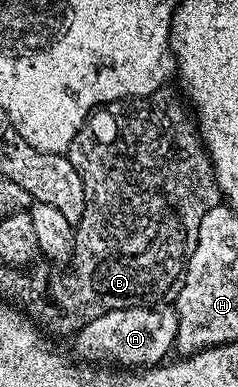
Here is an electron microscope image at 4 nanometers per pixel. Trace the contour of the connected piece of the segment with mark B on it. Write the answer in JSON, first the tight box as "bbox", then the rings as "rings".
{"bbox":[68,87,222,309],"rings":[[[163,87],[152,91],[147,97],[132,97],[124,101],[112,101],[109,105],[103,105],[91,112],[86,122],[82,124],[82,130],[74,137],[70,145],[68,156],[72,167],[80,175],[84,183],[84,215],[76,222],[73,230],[74,253],[72,260],[72,272],[78,276],[78,285],[82,285],[82,297],[86,301],[94,301],[94,305],[102,305],[102,309],[127,309],[128,307],[158,307],[169,299],[177,298],[182,289],[182,274],[186,272],[186,265],[190,261],[192,251],[198,242],[198,228],[200,219],[212,207],[216,207],[222,200],[222,192],[214,178],[214,165],[210,161],[210,155],[206,152],[206,144],[202,142],[202,134],[198,132],[195,118],[191,110],[184,104],[177,88]]]}

